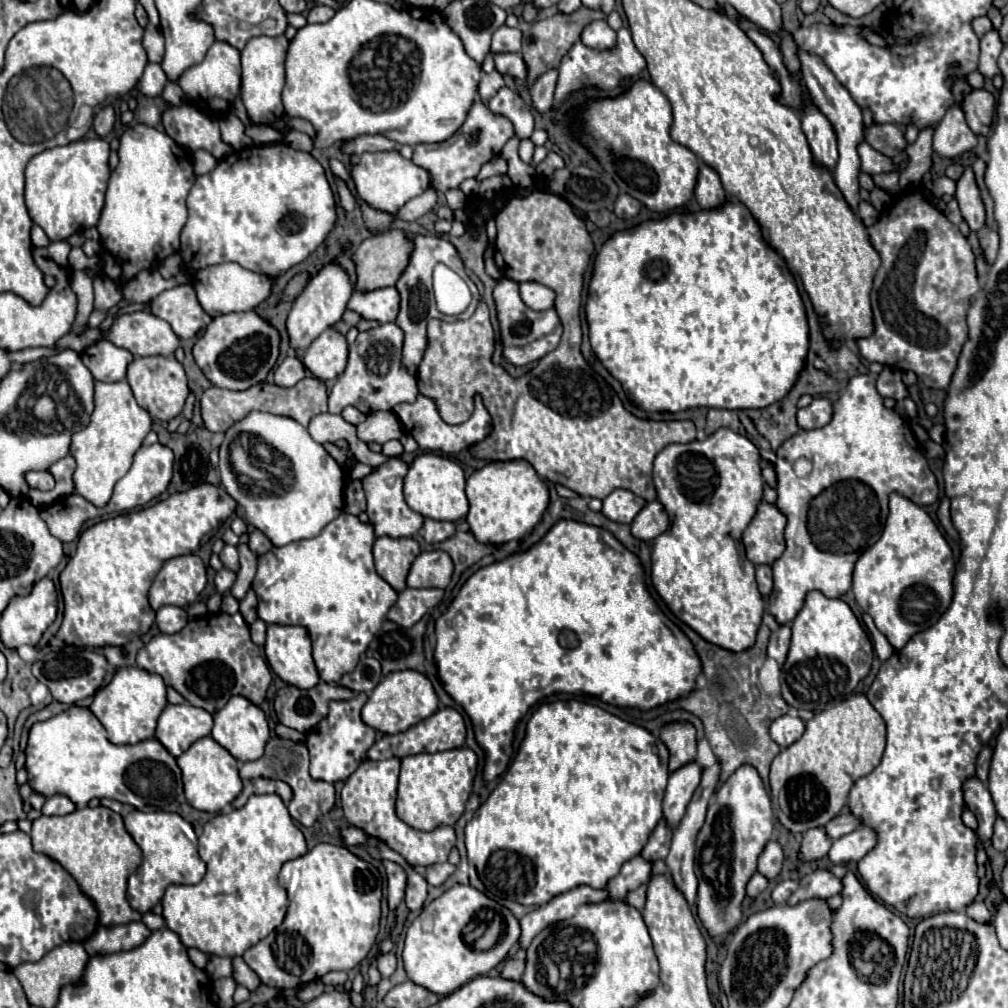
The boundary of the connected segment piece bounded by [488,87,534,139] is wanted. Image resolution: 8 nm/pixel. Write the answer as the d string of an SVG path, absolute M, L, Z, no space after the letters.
M502 87L490 101L488 101L488 109L494 115L502 115L508 117L516 129L516 137L518 139L528 139L534 131L534 113L526 107L524 99L520 93Z

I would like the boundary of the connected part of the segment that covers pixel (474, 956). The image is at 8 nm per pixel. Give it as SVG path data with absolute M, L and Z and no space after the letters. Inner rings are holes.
M454 885L452 889L444 891L438 899L428 903L422 913L412 921L404 939L402 961L408 975L408 981L432 991L438 997L446 997L464 983L472 981L478 975L490 973L494 967L502 963L510 947L518 941L518 919L496 901L488 899L484 893L470 885ZM474 915L484 915L494 919L498 917L500 935L490 949L470 949L464 941L464 929L472 921Z

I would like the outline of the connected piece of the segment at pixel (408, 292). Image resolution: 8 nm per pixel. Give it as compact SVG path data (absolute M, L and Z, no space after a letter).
M414 235L414 243L416 243L416 249L414 249L414 253L412 253L412 257L410 257L410 265L406 267L406 273L402 273L400 281L396 283L396 289L398 289L398 293L400 293L400 297L402 297L402 315L396 317L394 323L404 331L402 367L404 367L410 375L416 377L418 365L420 365L422 355L424 355L424 351L426 351L426 325L428 325L428 321L434 319L434 317L436 317L436 319L444 319L444 317L446 317L446 315L442 315L442 313L436 309L436 303L434 303L434 291L432 291L432 269L434 269L434 265L436 265L436 263L448 265L452 271L456 271L460 277L464 277L464 281L470 285L472 303L470 303L470 307L468 307L464 313L460 313L456 319L468 319L468 317L474 313L474 309L476 309L476 305L478 305L478 301L480 301L480 293L478 293L474 281L466 275L466 271L464 271L464 261L462 261L458 249L456 249L450 241L446 241L446 239L442 239L442 237Z

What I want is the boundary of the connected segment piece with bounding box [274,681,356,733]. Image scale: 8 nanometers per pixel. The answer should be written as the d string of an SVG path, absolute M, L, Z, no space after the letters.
M320 681L312 689L286 687L276 693L276 715L282 725L292 727L296 731L310 731L318 721L328 715L328 703L338 699L350 699L356 693L342 687Z

